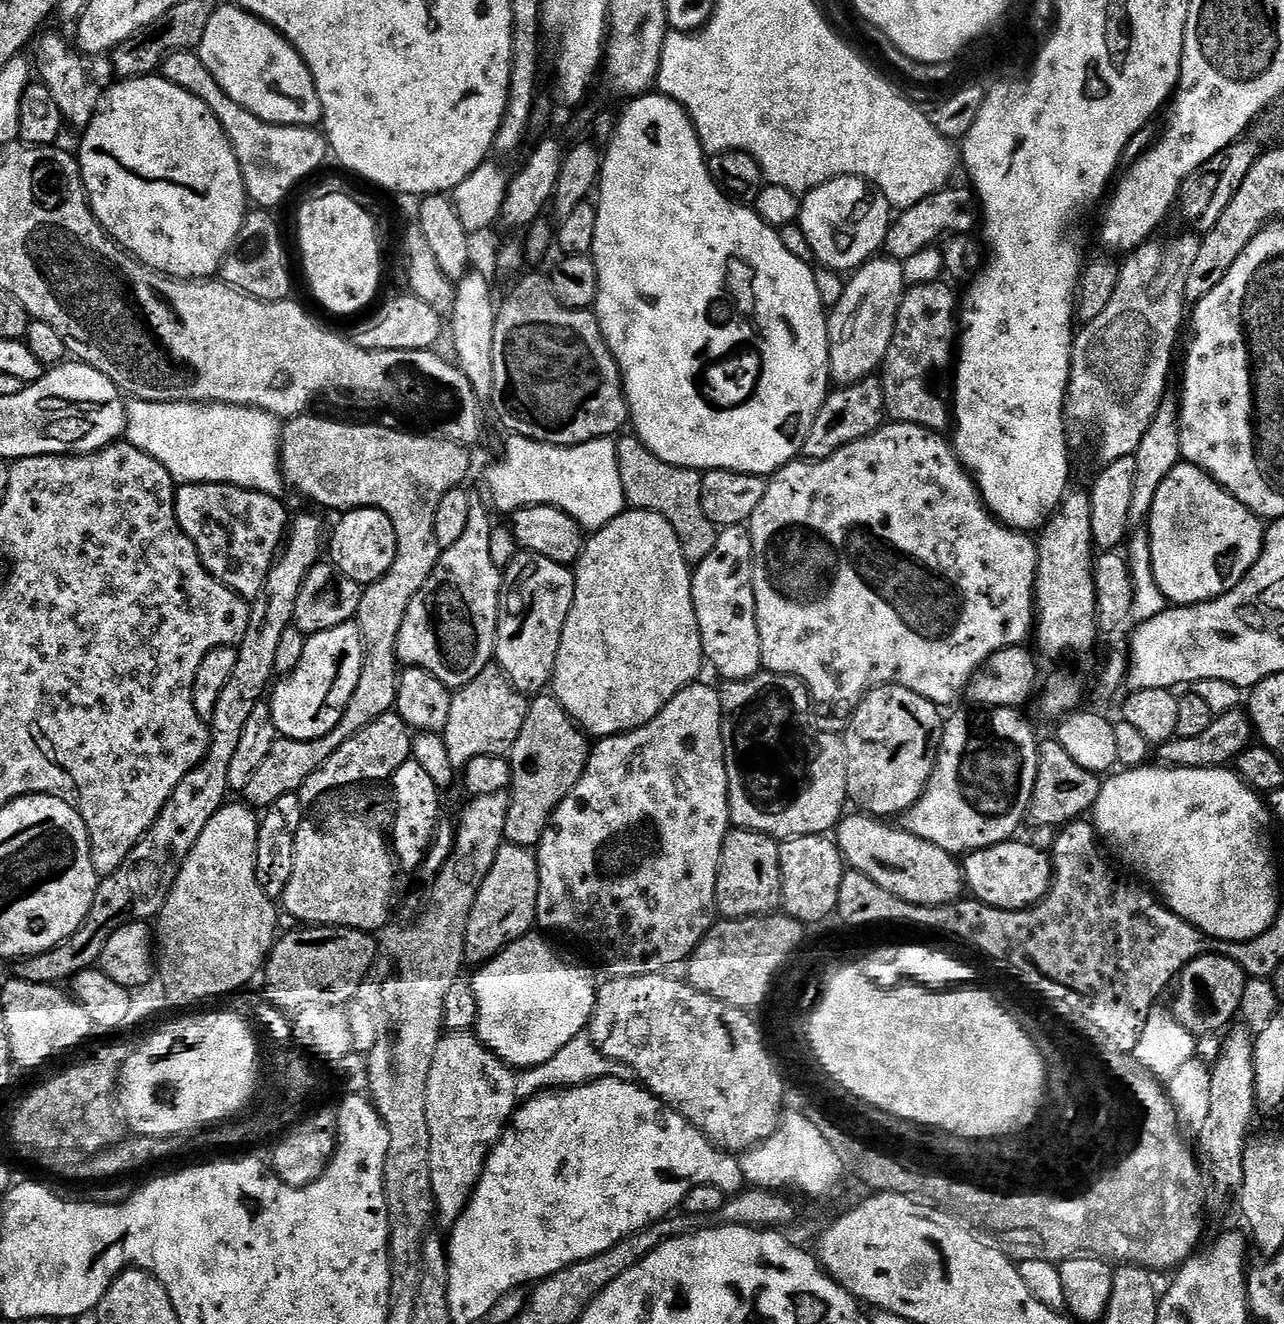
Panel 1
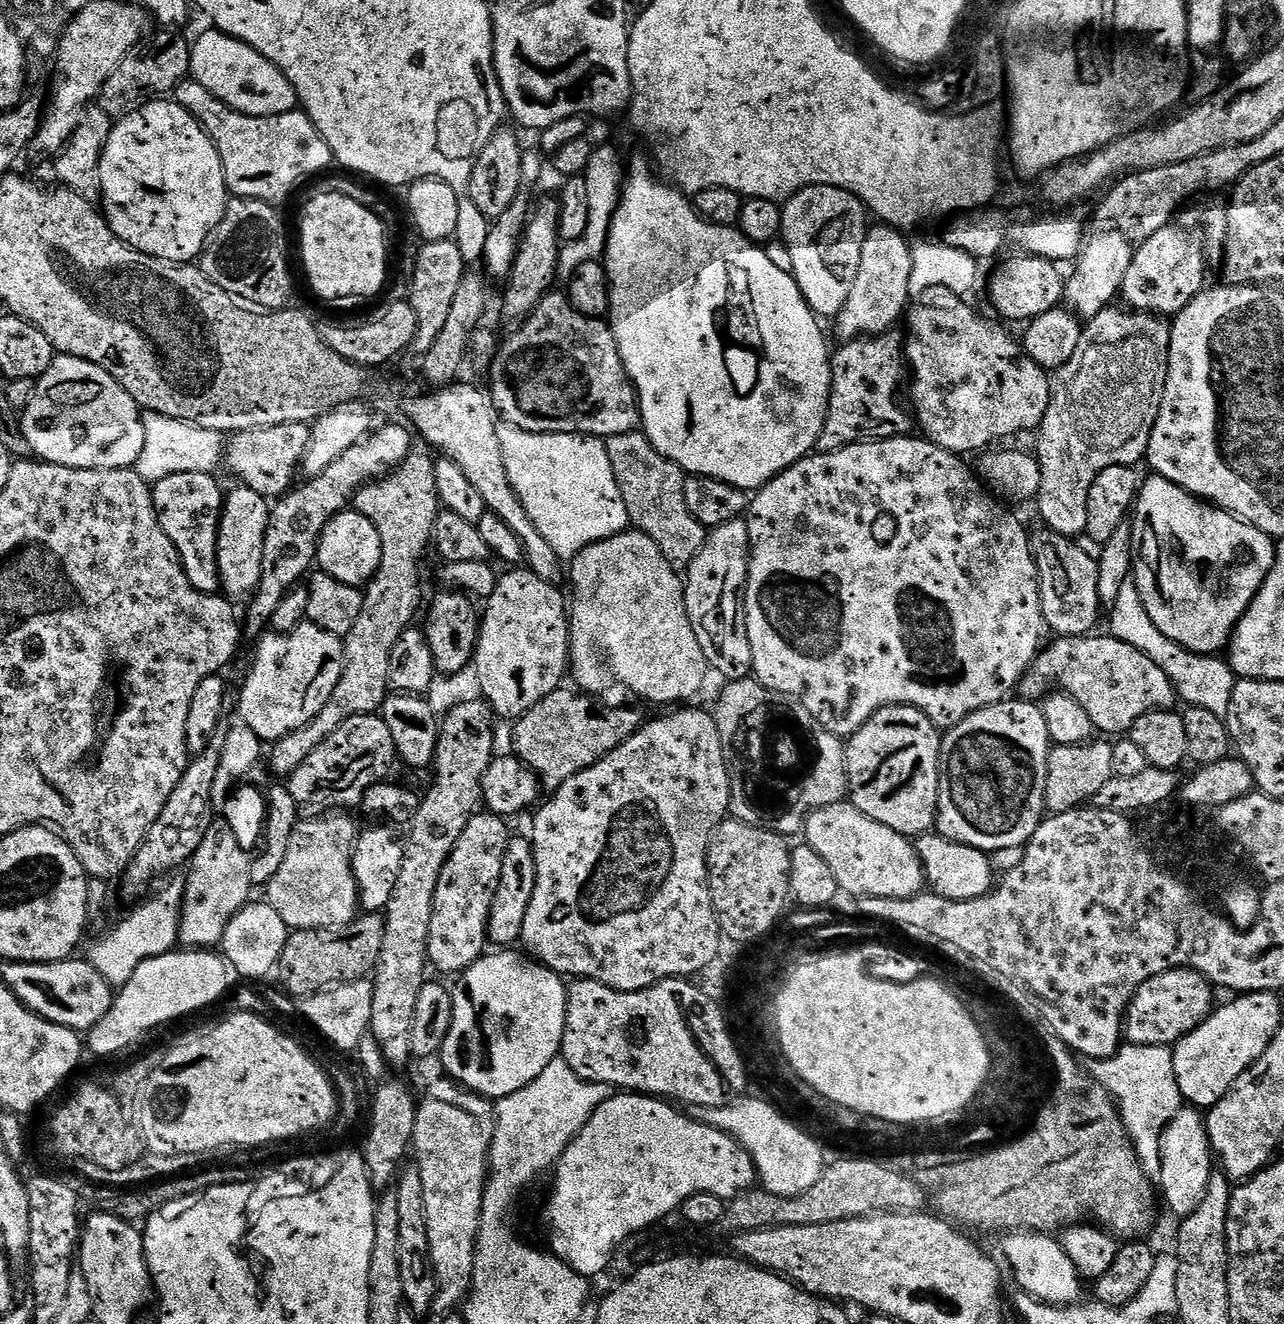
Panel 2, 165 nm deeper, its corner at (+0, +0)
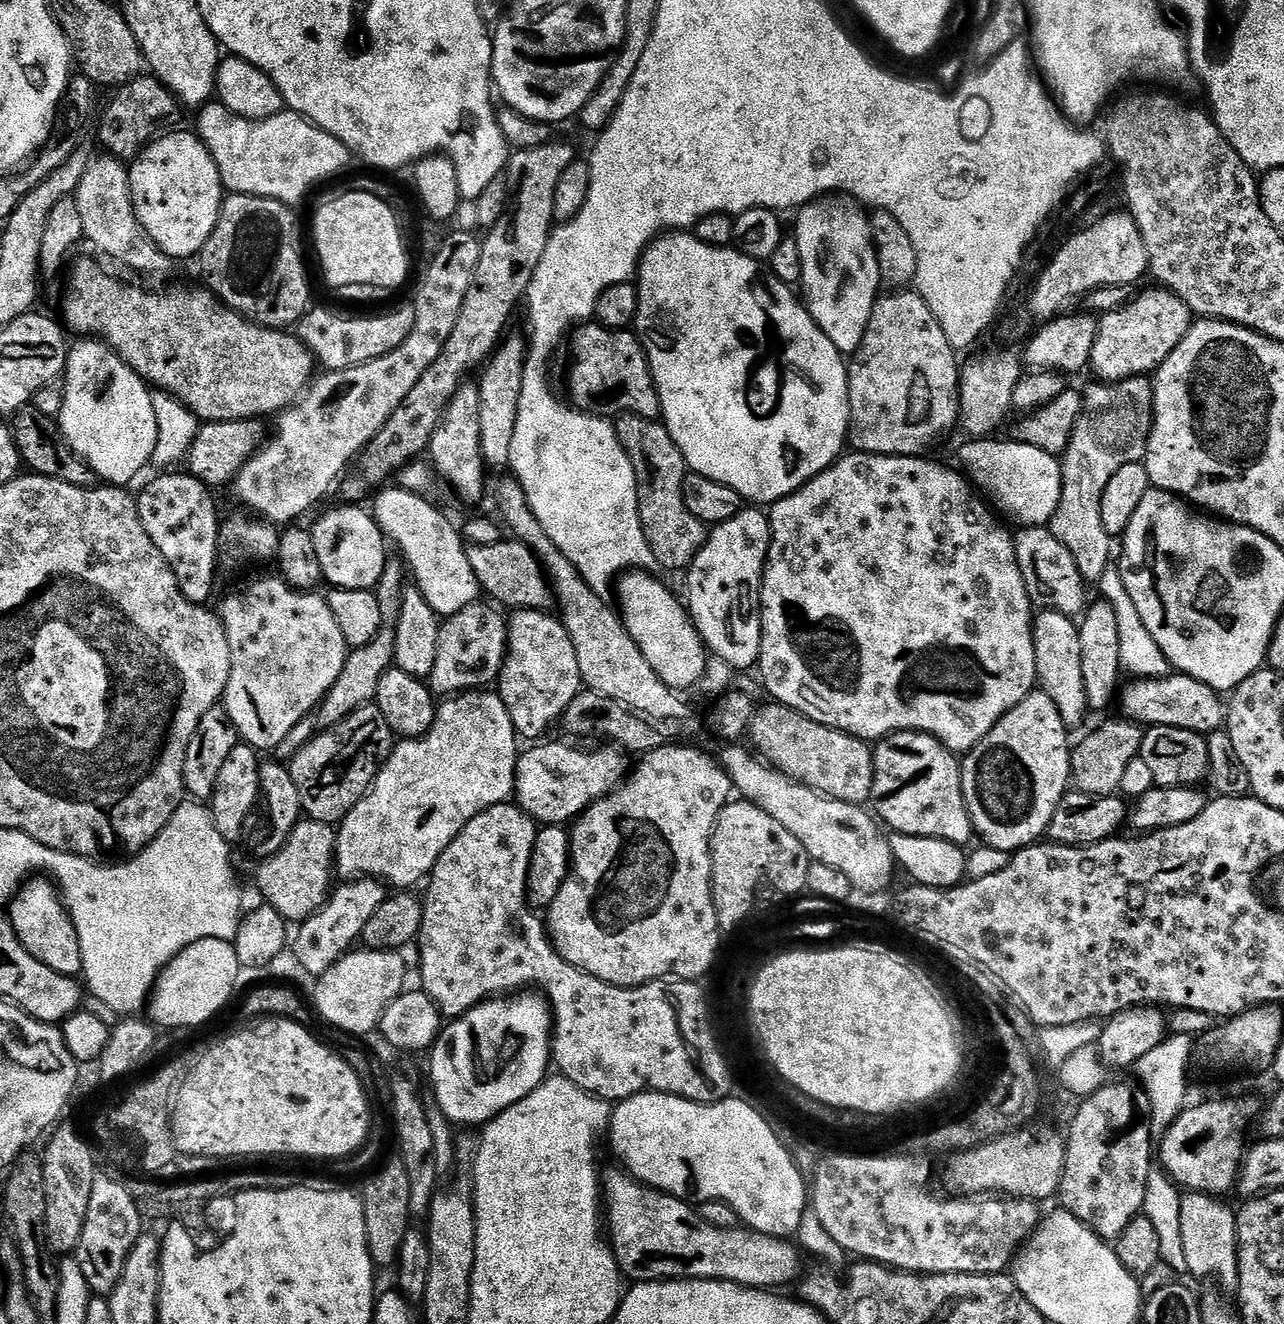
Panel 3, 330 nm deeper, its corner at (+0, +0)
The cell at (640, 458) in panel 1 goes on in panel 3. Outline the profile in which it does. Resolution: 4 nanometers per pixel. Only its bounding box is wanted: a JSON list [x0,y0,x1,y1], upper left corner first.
[615,415,709,572]

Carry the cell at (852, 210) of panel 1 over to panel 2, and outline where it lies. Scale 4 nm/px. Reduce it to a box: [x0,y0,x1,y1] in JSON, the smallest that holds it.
[782,184,870,318]

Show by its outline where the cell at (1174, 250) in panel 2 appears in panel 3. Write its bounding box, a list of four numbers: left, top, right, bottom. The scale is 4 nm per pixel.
[1090,287,1193,384]

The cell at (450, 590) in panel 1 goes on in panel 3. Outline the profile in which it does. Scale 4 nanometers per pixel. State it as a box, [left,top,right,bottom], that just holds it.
[427,382,486,504]

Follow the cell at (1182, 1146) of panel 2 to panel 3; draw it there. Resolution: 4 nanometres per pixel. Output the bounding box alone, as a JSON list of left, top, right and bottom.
[1180,1191,1236,1290]

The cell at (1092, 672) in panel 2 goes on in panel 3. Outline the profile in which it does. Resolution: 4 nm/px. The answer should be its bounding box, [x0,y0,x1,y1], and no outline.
[1118,674,1226,734]

